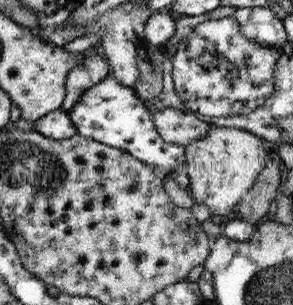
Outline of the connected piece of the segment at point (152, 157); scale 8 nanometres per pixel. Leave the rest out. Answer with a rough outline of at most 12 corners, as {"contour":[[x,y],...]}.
{"contour":[[112,76],[67,113],[78,134],[130,153],[188,191],[185,146]]}

